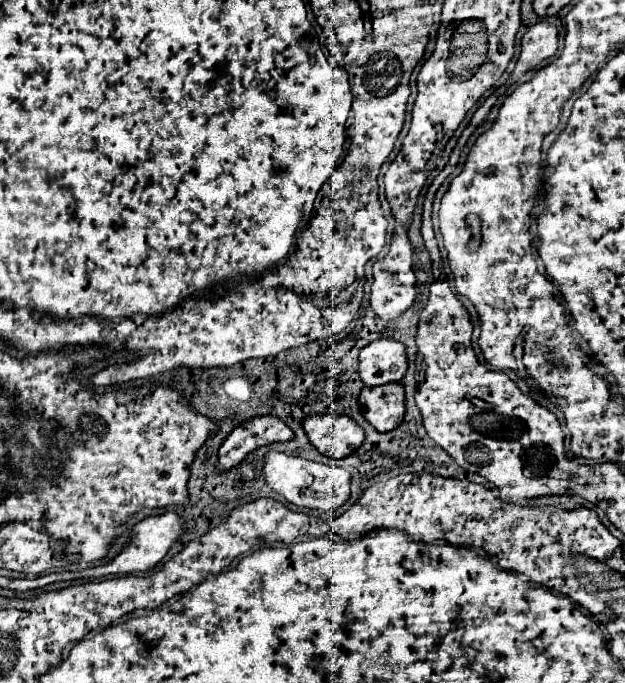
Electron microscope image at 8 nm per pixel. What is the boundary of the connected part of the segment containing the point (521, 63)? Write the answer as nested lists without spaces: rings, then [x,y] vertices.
[[[537,22],[527,28],[521,38],[521,54],[517,66],[511,74],[511,80],[517,82],[525,72],[535,70],[543,60],[551,58],[557,52],[557,26],[549,22]]]

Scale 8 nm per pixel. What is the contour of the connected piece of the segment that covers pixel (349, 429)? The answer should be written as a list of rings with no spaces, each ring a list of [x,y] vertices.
[[[313,414],[303,418],[303,428],[311,444],[329,458],[345,458],[363,444],[363,430],[349,416]]]

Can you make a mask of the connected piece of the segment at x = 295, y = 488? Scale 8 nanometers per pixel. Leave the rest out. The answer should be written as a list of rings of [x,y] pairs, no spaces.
[[[269,450],[265,454],[265,464],[263,464],[263,474],[265,474],[265,484],[285,496],[287,502],[299,506],[299,508],[317,508],[319,512],[333,512],[343,502],[349,498],[349,482],[351,474],[339,466],[329,466],[323,462],[311,462],[299,456],[287,456],[283,452]]]

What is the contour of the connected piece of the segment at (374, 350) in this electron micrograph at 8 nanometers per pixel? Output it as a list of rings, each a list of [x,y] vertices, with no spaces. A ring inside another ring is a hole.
[[[375,340],[359,352],[359,378],[365,386],[401,382],[407,370],[405,346],[395,340]]]

